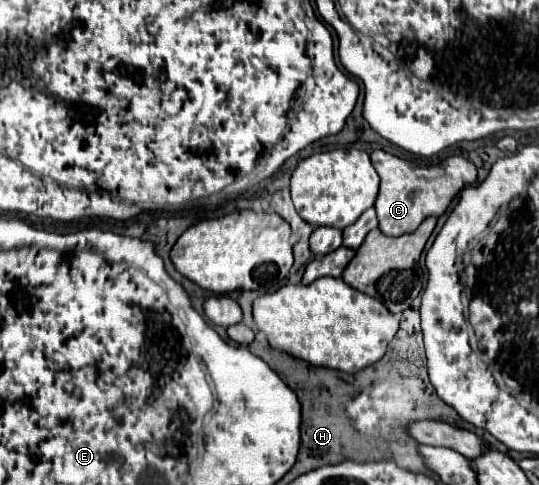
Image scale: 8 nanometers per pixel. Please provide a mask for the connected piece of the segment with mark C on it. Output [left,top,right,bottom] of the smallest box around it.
[370,150,476,236]

